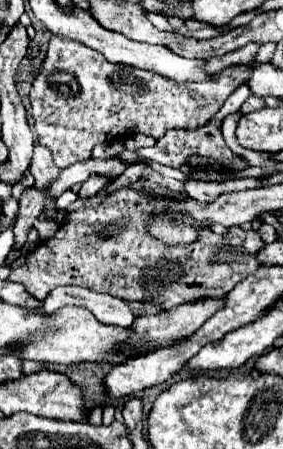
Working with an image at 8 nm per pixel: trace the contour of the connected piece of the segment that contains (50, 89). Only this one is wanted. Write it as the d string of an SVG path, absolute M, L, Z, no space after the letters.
M52 35L48 55L30 91L38 143L48 147L54 155L54 163L64 169L88 159L92 147L98 143L128 139L132 133L158 139L168 129L202 127L218 113L226 97L240 87L242 79L246 79L242 67L248 65L250 63L230 65L214 79L198 83L170 83L170 79L162 79L162 75L110 63L104 55L78 41Z

